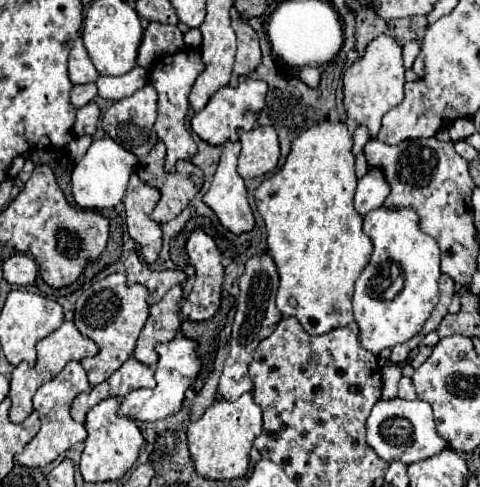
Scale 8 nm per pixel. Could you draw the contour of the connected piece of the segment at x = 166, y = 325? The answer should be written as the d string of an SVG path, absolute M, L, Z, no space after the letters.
M170 288L164 298L150 306L150 316L140 332L134 358L146 366L154 366L158 362L158 354L154 352L156 344L170 342L180 330L180 302L182 302L182 288Z

